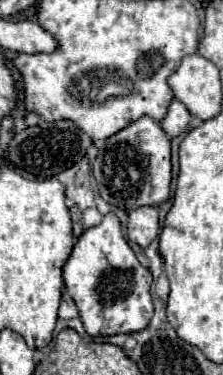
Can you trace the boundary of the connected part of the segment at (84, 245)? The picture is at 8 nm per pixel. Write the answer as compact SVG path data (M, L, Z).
M115 213L105 215L97 227L83 231L67 263L63 265L63 279L65 289L79 307L85 331L91 337L141 331L153 317L153 277L149 269L141 267L135 251L125 241L119 217Z

